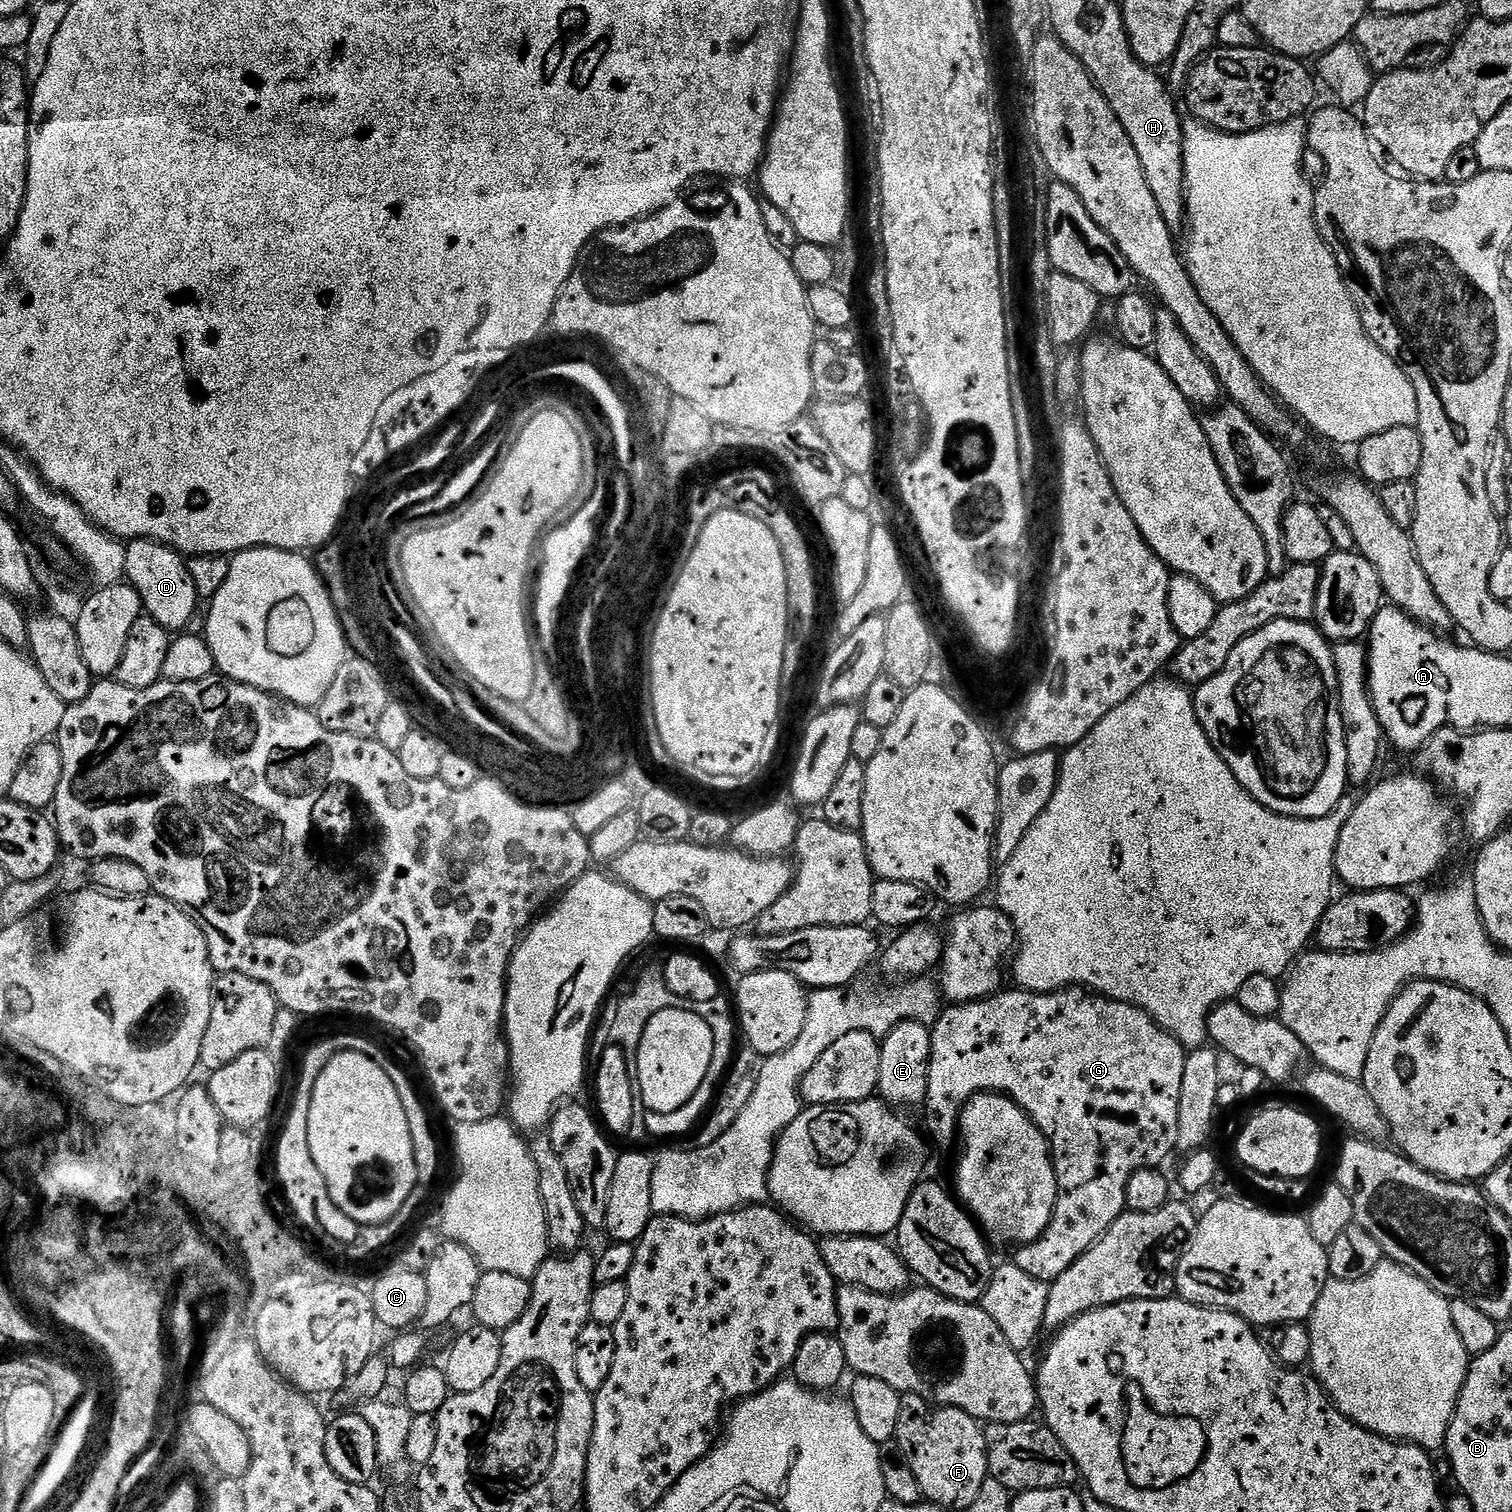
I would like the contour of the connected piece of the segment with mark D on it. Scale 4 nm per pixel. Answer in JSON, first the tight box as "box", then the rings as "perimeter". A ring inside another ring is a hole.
{"box":[124,540,200,634],"perimeter":[[[156,540],[127,541],[124,571],[127,583],[138,590],[146,615],[154,618],[154,622],[169,634],[183,633],[187,629],[184,627],[196,616],[196,603],[200,596],[196,593],[196,580],[187,563],[189,561],[168,544],[159,544]]]}

